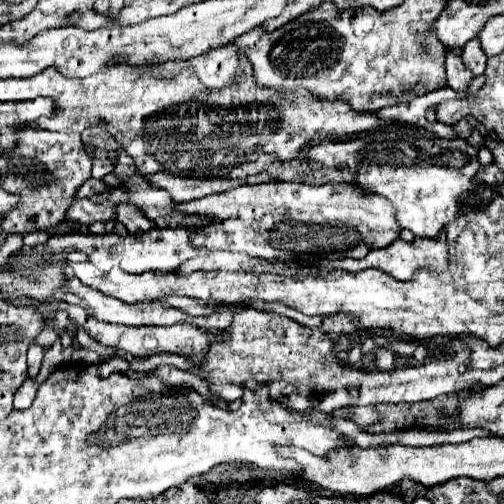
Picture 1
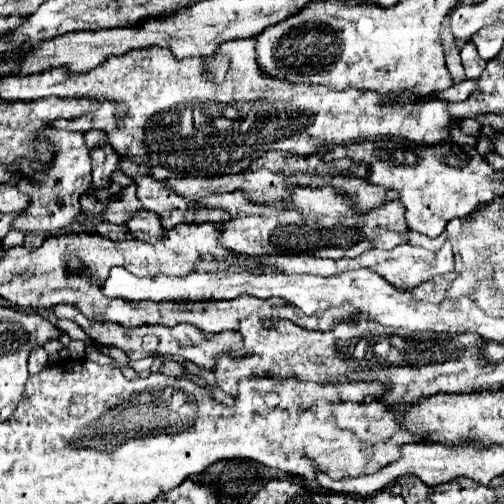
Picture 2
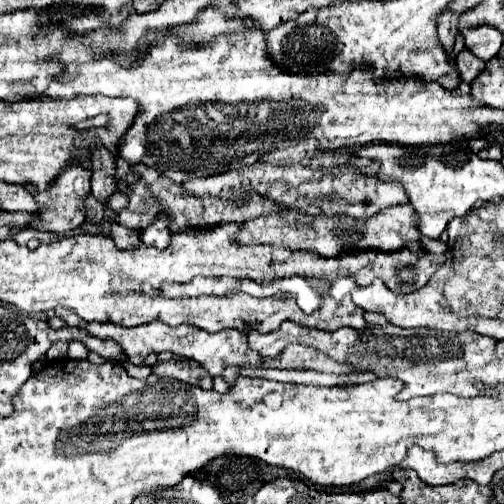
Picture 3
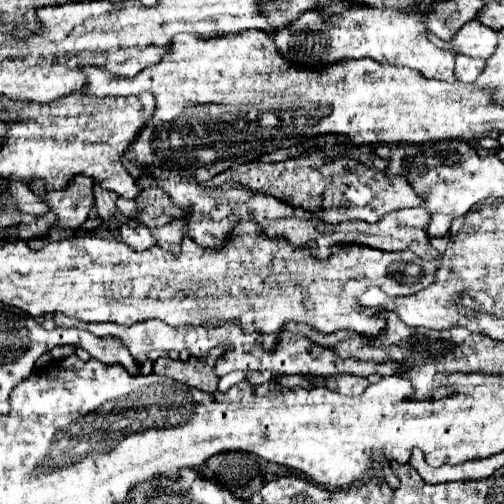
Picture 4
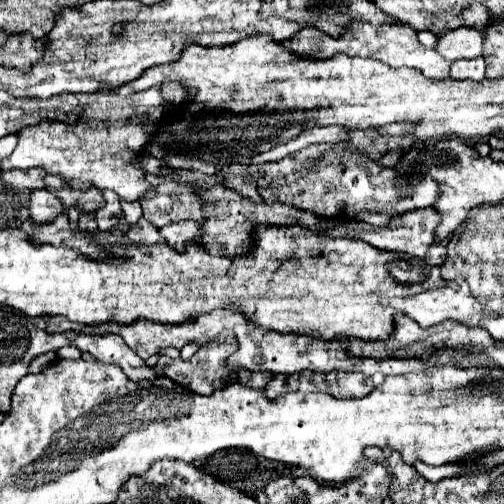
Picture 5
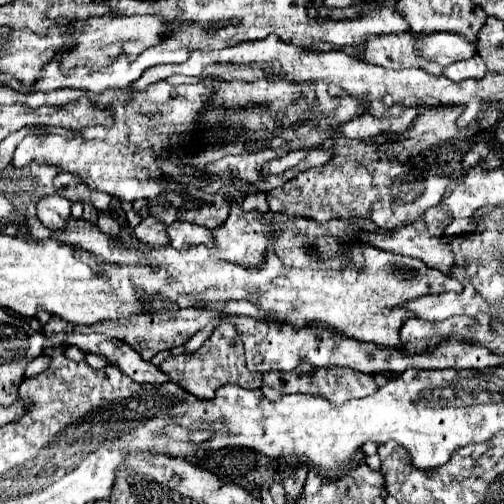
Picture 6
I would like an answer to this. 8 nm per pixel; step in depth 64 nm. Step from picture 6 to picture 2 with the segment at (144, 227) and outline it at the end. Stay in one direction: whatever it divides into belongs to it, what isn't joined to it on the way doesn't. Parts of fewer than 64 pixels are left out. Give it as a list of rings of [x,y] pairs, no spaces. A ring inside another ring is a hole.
[[[100,222],[98,226],[96,226],[96,232],[100,232],[102,236],[108,236],[108,238],[112,238],[112,240],[128,240],[128,238],[132,238],[130,236],[130,232],[128,232],[128,228],[122,224],[122,226],[116,226],[116,224],[108,224],[108,222]]]

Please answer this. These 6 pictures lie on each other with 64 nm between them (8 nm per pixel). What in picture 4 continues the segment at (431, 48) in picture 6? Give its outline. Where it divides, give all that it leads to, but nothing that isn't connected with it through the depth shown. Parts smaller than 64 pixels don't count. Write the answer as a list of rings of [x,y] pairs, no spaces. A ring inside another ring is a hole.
[[[472,20],[458,30],[450,44],[460,54],[488,60],[488,56],[492,56],[498,46],[498,36],[492,28],[484,28],[484,24],[476,24],[476,20]]]

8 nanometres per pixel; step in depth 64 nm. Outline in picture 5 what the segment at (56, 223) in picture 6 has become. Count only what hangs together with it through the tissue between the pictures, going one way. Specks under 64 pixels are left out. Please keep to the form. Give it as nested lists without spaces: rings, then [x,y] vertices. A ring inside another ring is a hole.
[[[38,188],[28,194],[28,212],[30,218],[34,218],[34,222],[50,222],[60,212],[64,212],[64,208],[58,198],[54,198],[44,188]]]

